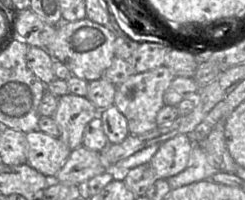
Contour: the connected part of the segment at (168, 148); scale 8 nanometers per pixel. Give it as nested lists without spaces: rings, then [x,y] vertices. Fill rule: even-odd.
[[[186,134],[161,143],[149,163],[157,178],[168,179],[185,170],[191,162],[192,147],[193,142]]]

